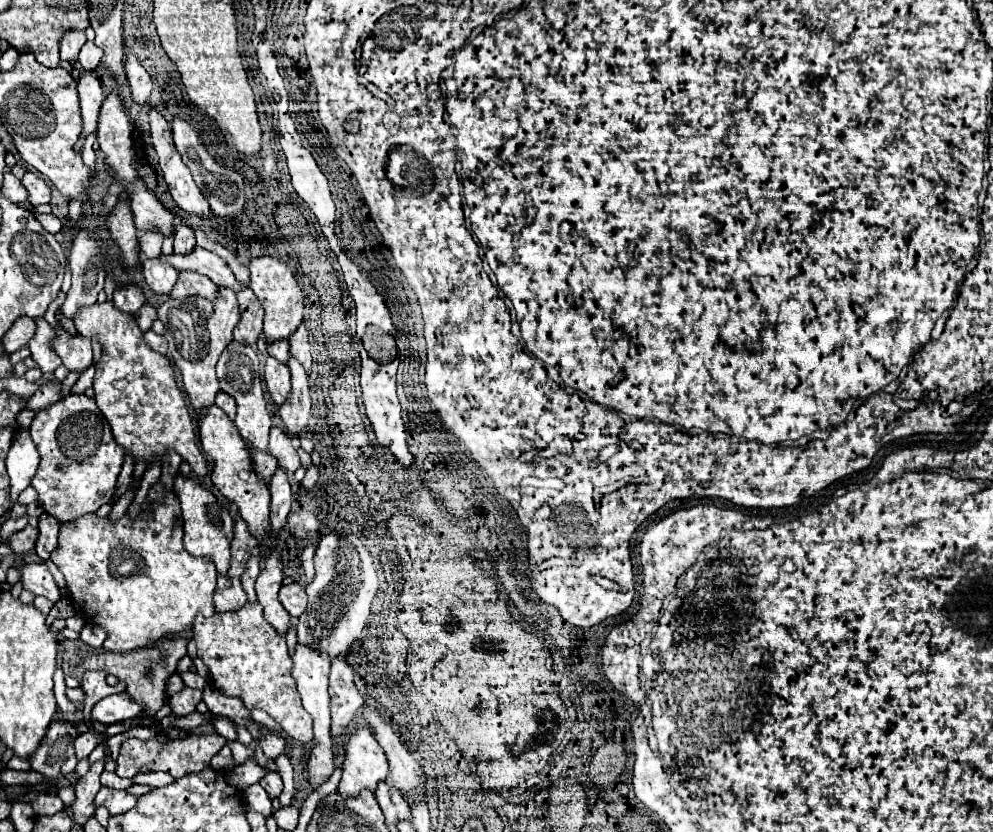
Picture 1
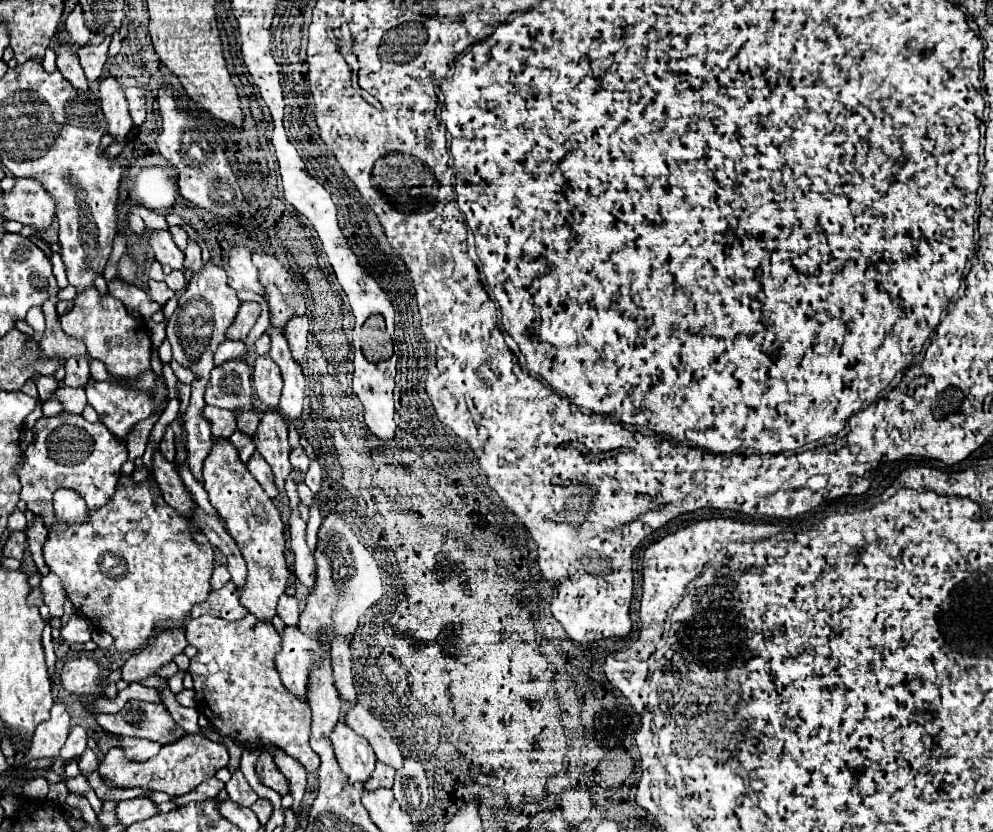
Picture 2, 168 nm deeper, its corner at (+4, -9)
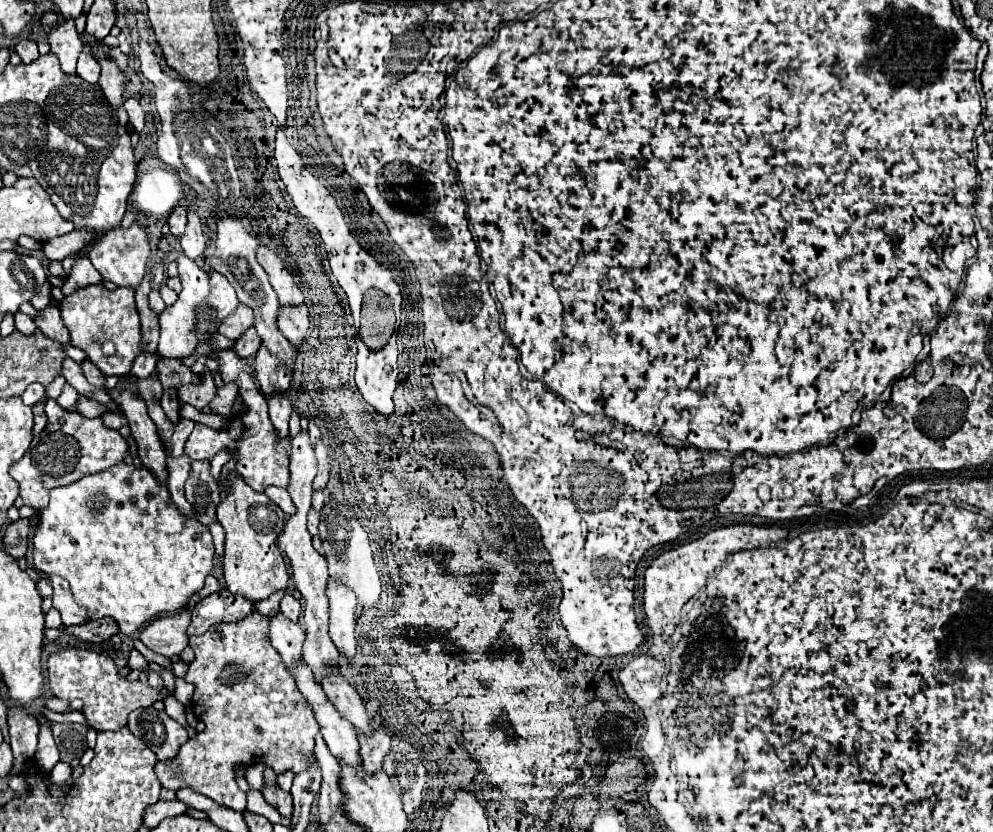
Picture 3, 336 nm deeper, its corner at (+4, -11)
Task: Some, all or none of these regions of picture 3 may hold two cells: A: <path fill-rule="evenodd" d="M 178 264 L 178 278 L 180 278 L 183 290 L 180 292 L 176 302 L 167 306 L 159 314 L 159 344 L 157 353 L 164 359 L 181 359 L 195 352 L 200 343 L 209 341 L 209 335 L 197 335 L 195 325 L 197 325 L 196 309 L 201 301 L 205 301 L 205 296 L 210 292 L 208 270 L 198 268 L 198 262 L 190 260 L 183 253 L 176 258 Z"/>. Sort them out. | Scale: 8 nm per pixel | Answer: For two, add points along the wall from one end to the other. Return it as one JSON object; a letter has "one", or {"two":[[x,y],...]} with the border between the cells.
{"A":"one"}

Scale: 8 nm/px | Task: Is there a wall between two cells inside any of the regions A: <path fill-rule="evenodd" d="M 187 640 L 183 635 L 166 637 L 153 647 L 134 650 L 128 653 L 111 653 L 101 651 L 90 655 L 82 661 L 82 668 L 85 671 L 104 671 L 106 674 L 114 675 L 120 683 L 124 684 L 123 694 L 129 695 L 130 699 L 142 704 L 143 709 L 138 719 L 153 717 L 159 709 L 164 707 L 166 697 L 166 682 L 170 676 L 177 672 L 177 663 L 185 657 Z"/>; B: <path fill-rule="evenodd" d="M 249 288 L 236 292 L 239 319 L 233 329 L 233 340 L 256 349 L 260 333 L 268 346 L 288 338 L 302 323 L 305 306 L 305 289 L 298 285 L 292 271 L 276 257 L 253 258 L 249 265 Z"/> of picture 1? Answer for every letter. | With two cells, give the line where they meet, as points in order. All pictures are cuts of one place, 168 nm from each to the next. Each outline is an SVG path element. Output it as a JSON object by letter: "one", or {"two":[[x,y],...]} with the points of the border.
{"A":"one","B":{"two":[[249,288],[264,312],[262,331]]}}

